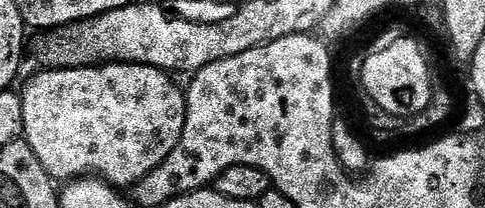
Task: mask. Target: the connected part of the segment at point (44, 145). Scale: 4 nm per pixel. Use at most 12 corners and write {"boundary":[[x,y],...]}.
{"boundary":[[153,65],[20,90],[57,183],[132,187],[175,151],[186,90]]}

